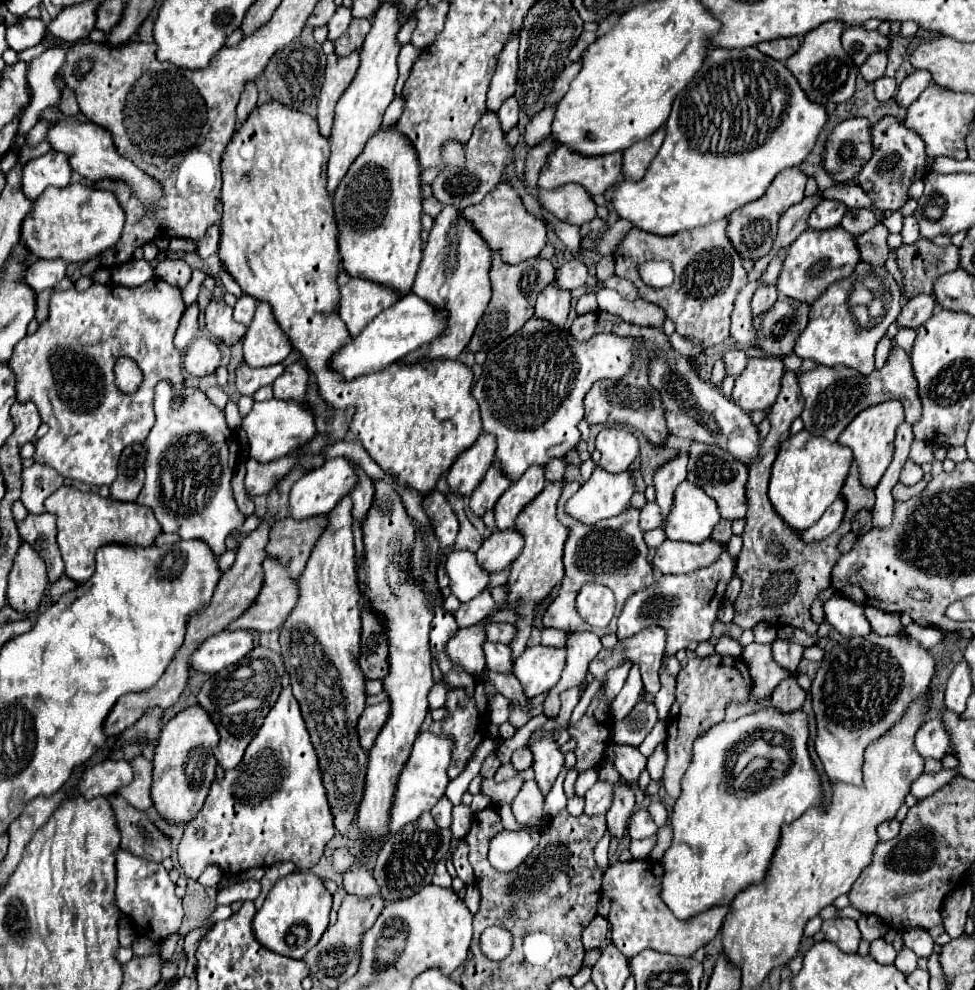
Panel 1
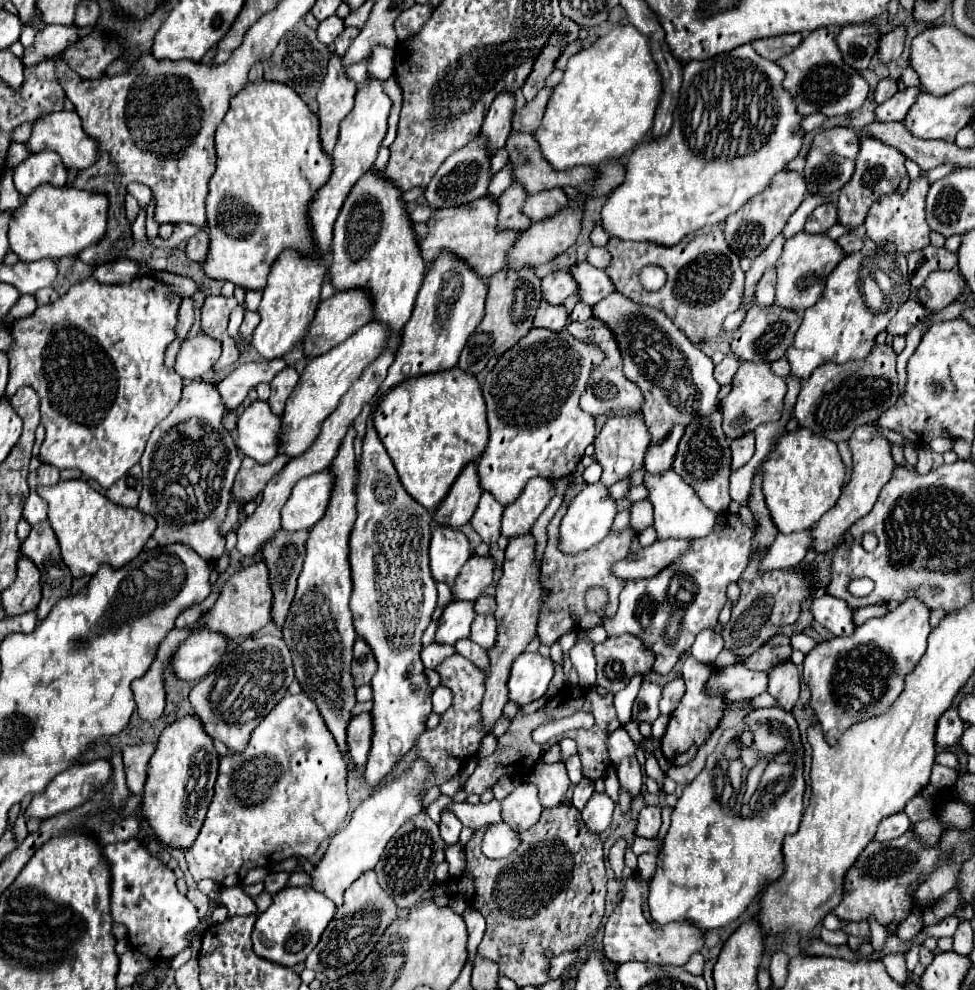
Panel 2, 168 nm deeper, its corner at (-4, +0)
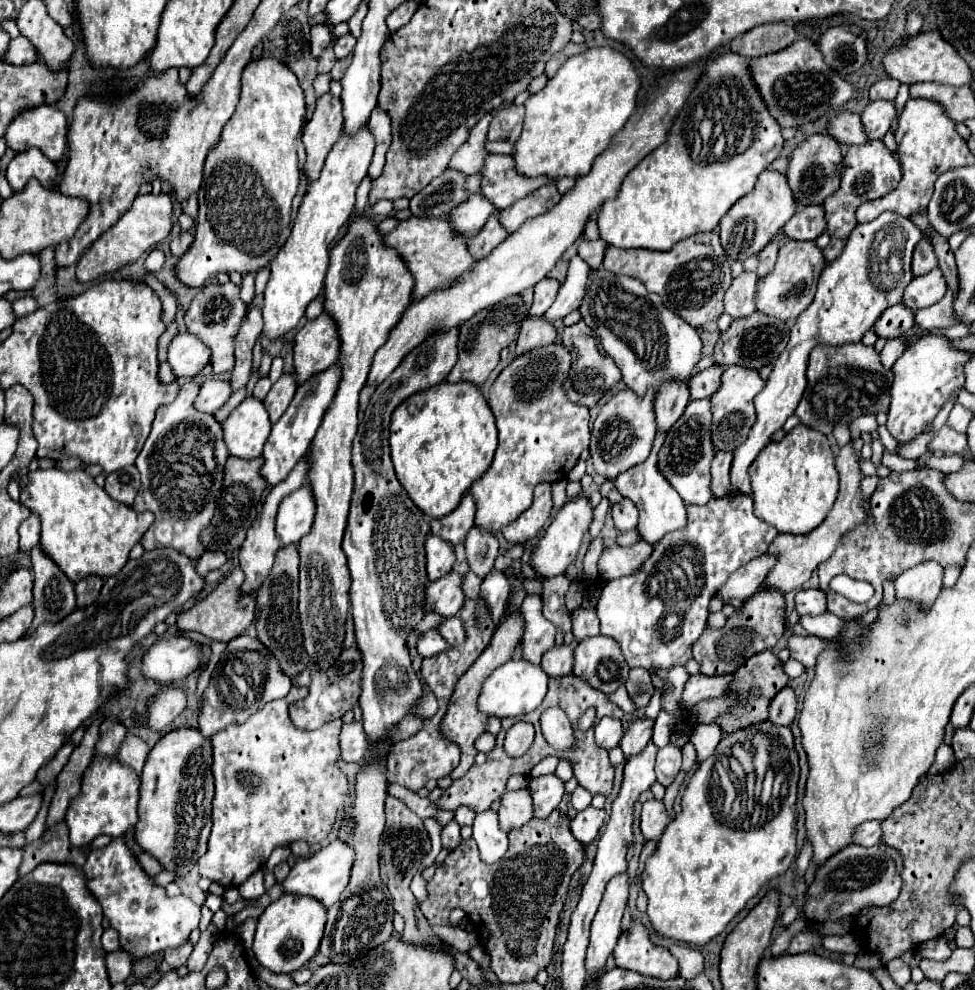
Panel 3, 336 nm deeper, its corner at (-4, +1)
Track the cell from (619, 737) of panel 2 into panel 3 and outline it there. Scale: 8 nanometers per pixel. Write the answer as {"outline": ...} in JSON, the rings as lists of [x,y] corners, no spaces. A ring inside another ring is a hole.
{"outline":[[[603,717],[597,725],[595,725],[595,741],[603,747],[603,749],[613,749],[619,745],[623,737],[623,725],[619,719],[611,719],[611,717]]]}

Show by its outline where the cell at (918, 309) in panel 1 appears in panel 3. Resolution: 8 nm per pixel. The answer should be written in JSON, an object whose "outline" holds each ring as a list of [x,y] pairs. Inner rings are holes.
{"outline":[[[899,303],[899,305],[885,309],[883,317],[879,317],[879,321],[875,323],[873,329],[875,329],[877,337],[895,339],[895,337],[903,337],[903,333],[909,331],[913,325],[915,325],[915,321],[913,321],[911,309],[907,309],[903,303]]]}

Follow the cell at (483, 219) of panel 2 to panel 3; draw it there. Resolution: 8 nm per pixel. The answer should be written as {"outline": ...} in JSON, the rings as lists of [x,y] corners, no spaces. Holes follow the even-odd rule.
{"outline":[[[443,215],[439,219],[411,217],[407,221],[399,221],[391,233],[383,235],[383,245],[395,249],[399,253],[399,257],[405,261],[407,269],[411,271],[411,275],[415,279],[413,299],[419,299],[437,287],[441,289],[441,287],[451,285],[451,281],[455,281],[455,277],[465,273],[475,263],[475,259],[467,253],[467,241],[463,241],[463,237],[459,237],[451,229],[447,215]]]}

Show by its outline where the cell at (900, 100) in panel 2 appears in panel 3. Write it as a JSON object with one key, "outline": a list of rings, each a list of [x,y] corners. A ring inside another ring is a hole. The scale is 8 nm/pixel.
{"outline":[[[873,101],[867,105],[867,109],[861,115],[863,131],[869,141],[883,139],[885,133],[889,131],[895,115],[895,105],[893,101]]]}

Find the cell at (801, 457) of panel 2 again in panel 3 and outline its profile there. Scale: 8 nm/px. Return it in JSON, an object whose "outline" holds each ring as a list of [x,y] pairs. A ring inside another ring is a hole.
{"outline":[[[797,425],[781,441],[773,441],[761,449],[749,469],[755,515],[771,523],[779,533],[803,535],[815,529],[815,525],[821,525],[839,489],[833,459],[829,439],[807,425]]]}

